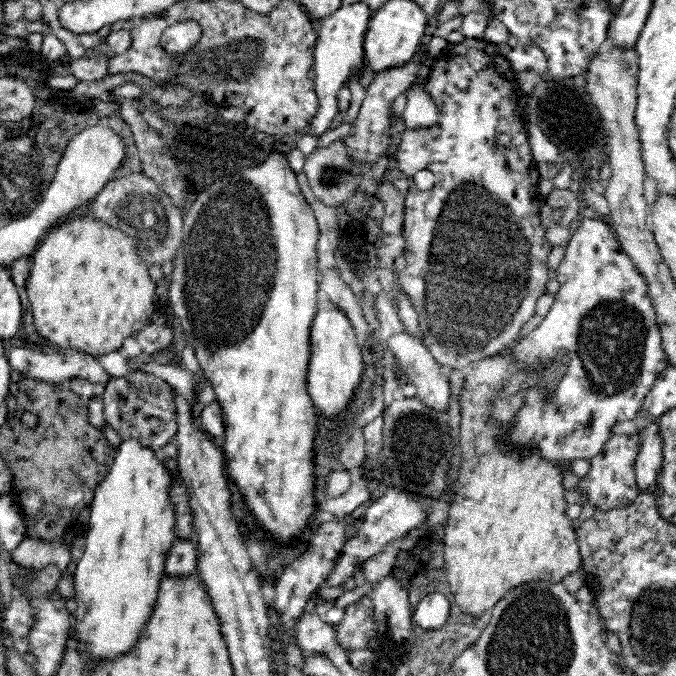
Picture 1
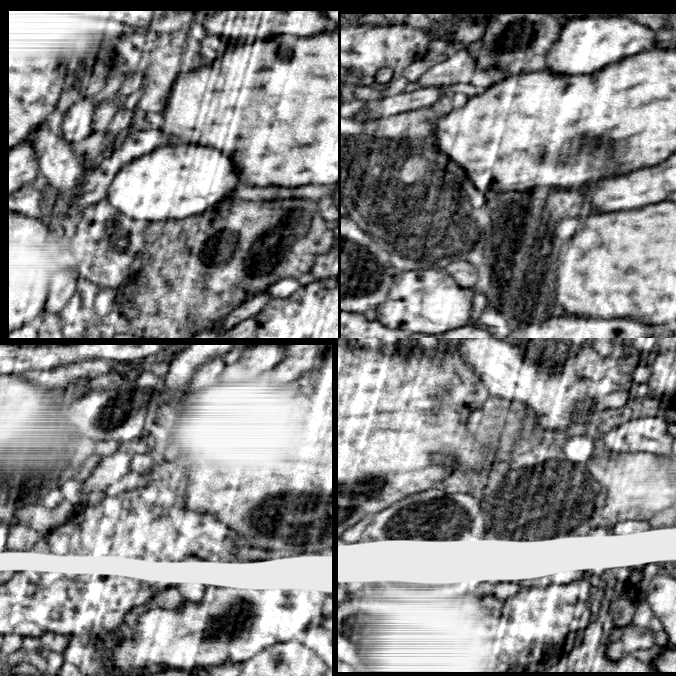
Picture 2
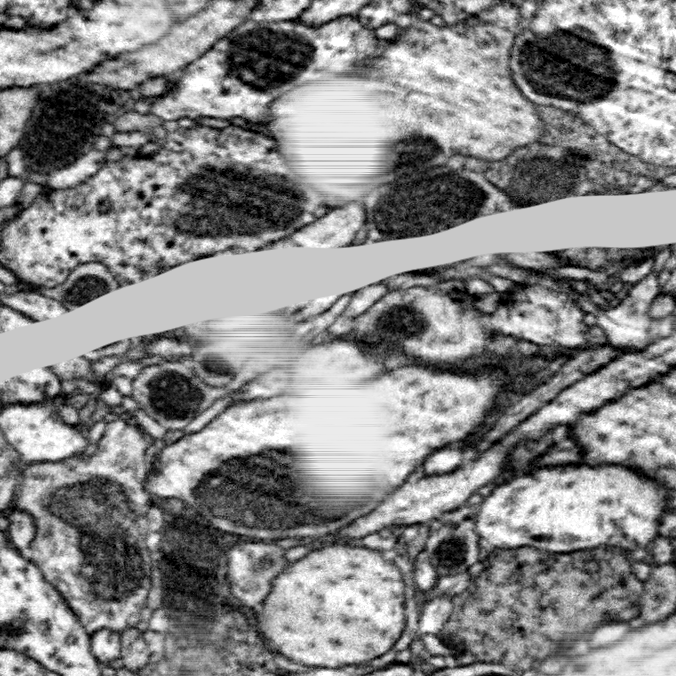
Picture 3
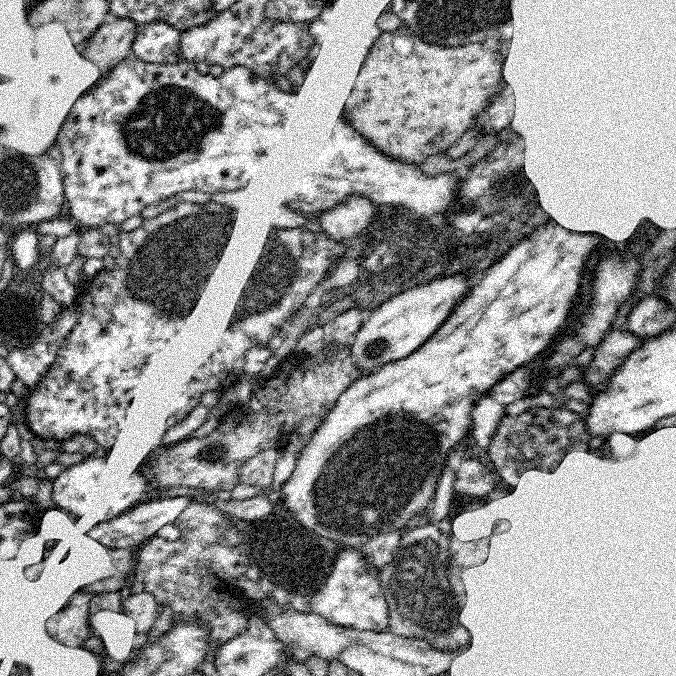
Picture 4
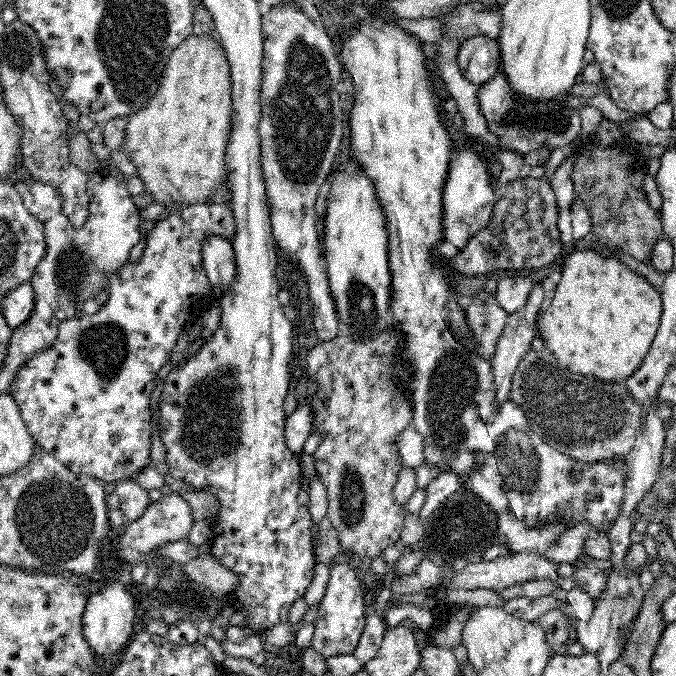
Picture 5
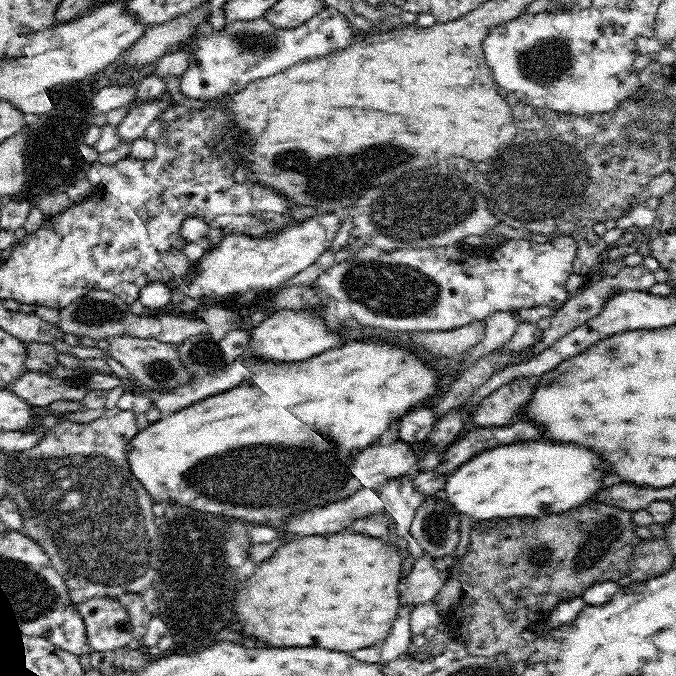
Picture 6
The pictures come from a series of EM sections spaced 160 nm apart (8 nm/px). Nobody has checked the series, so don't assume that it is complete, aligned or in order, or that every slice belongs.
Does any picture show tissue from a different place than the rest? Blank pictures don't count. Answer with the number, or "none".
none

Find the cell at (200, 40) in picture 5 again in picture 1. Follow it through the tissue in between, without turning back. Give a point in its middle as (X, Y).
(505, 525)

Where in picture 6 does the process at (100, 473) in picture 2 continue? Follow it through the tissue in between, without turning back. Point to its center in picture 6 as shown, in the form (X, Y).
(132, 128)

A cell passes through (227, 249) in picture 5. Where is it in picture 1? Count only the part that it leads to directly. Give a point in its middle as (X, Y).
(430, 378)

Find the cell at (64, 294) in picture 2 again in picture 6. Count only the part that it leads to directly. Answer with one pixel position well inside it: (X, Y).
(426, 582)

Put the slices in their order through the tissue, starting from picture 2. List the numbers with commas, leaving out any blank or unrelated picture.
2, 6, 3, 1, 4, 5

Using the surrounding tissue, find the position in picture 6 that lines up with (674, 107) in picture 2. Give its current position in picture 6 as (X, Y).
(326, 413)

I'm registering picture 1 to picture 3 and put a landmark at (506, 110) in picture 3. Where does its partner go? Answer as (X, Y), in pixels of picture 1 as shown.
(500, 556)

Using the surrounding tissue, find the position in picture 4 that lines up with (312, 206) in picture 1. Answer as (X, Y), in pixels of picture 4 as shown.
(275, 455)

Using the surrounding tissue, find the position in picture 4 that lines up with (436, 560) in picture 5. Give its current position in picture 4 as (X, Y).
(239, 543)

